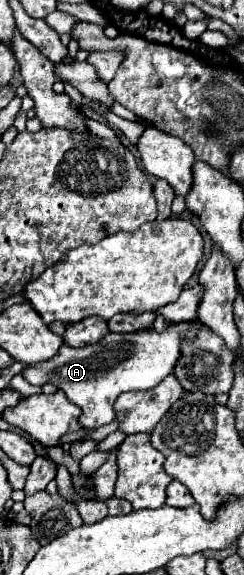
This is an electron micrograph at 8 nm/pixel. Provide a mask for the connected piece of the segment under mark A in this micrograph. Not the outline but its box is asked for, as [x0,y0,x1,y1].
[23,320,203,430]

